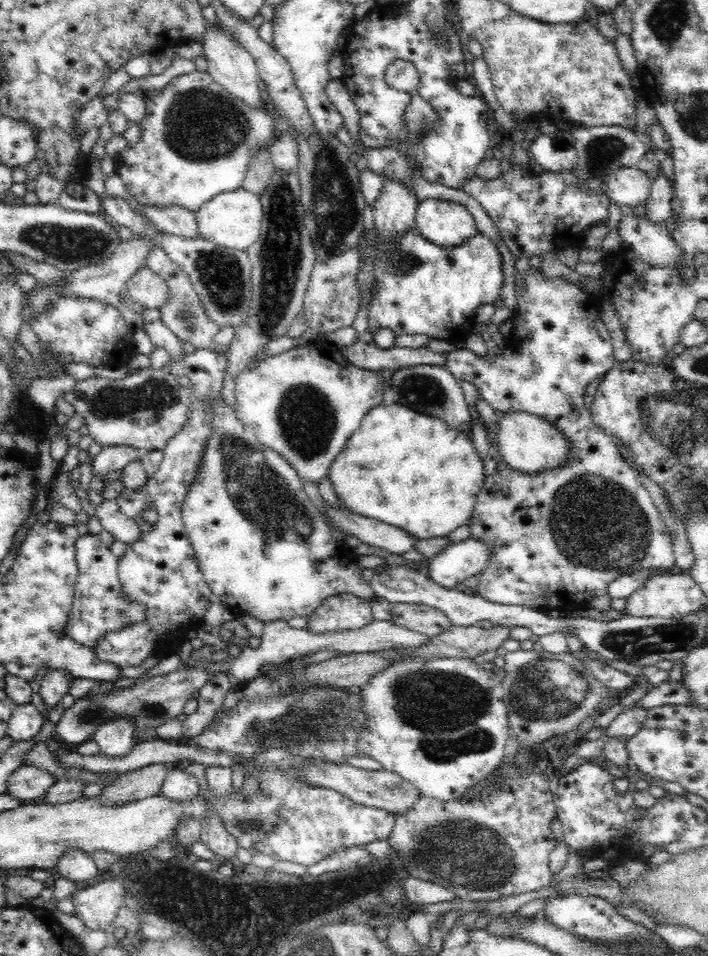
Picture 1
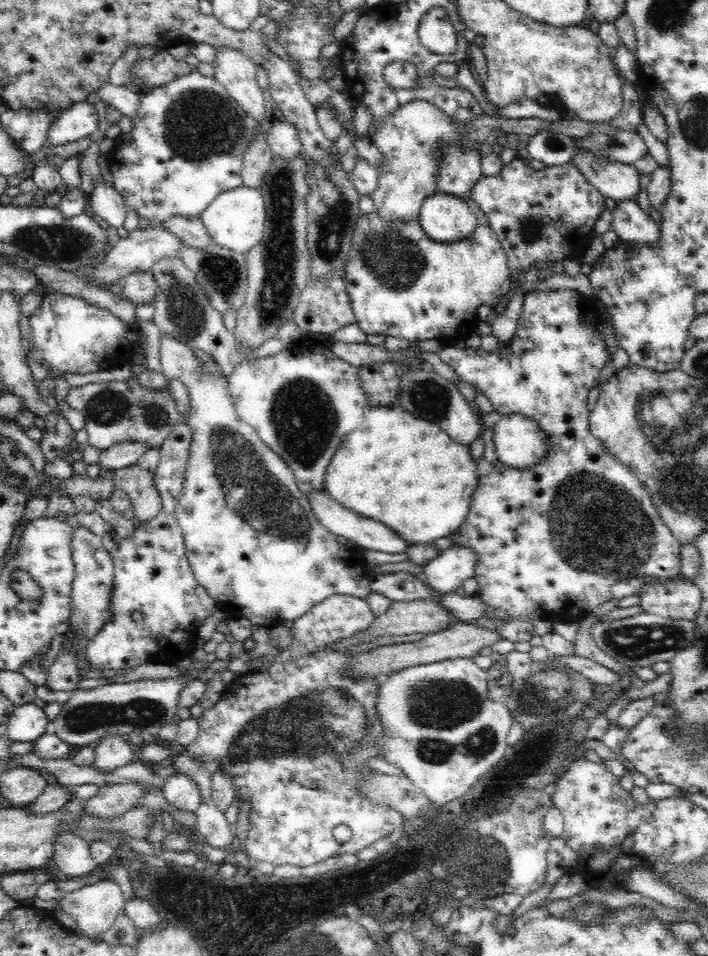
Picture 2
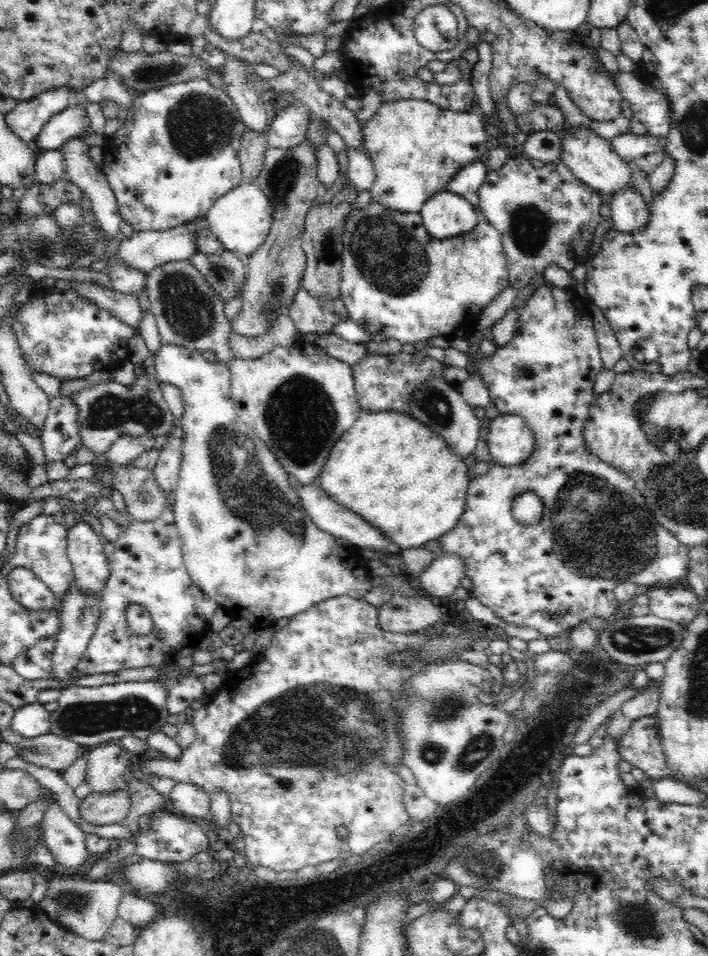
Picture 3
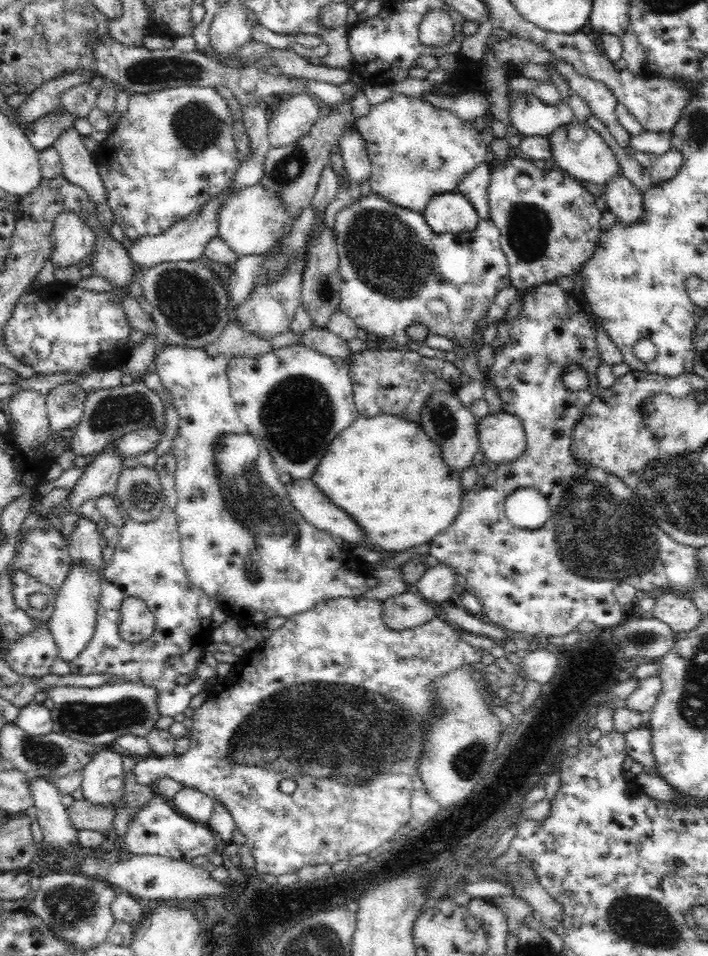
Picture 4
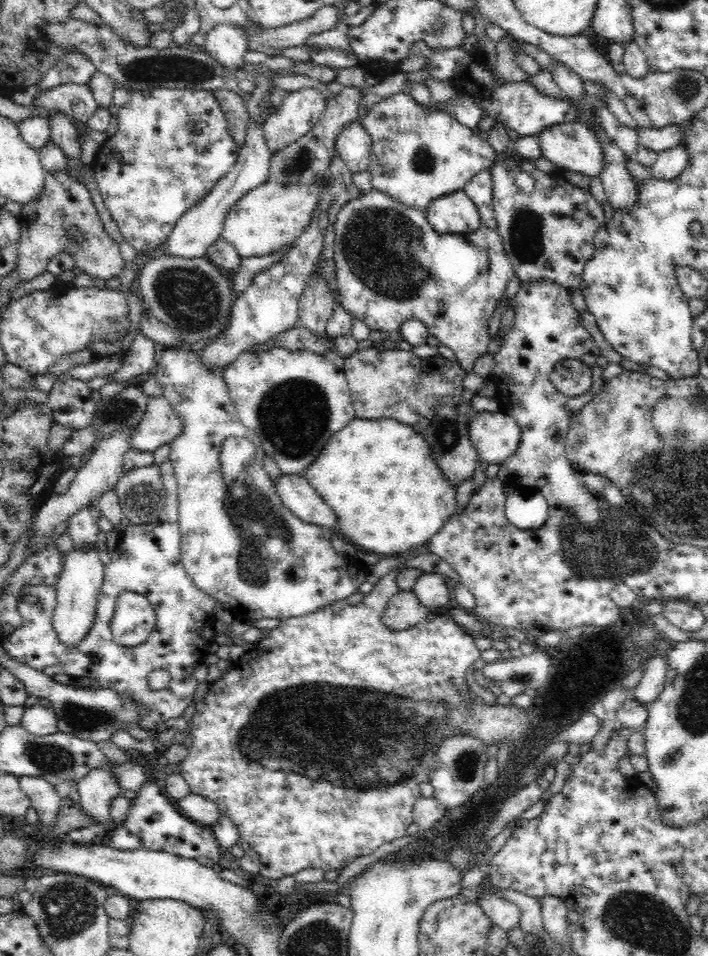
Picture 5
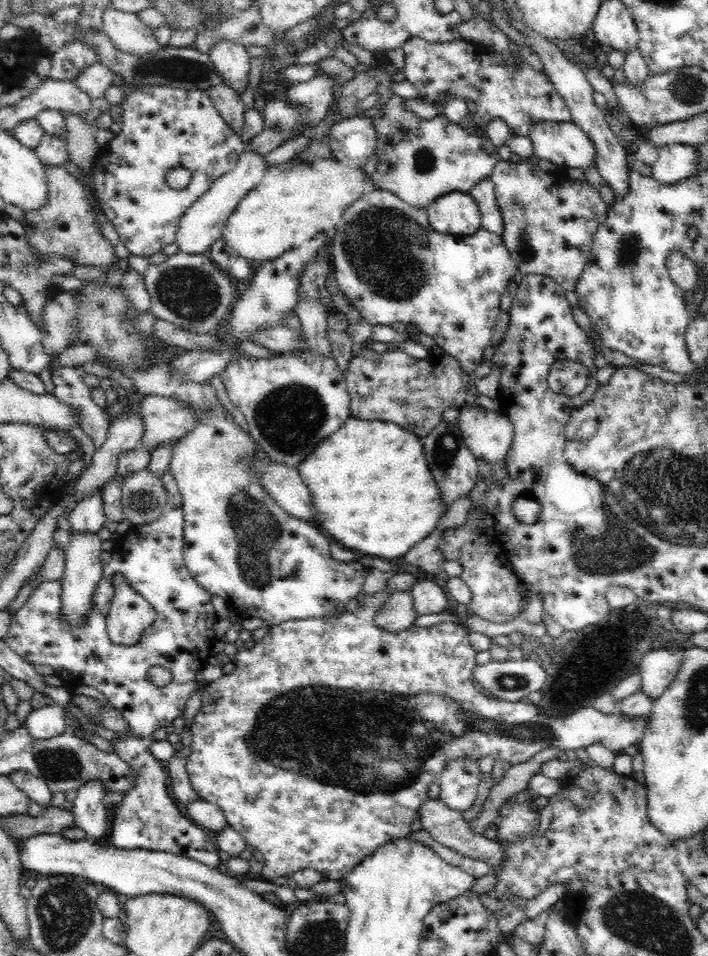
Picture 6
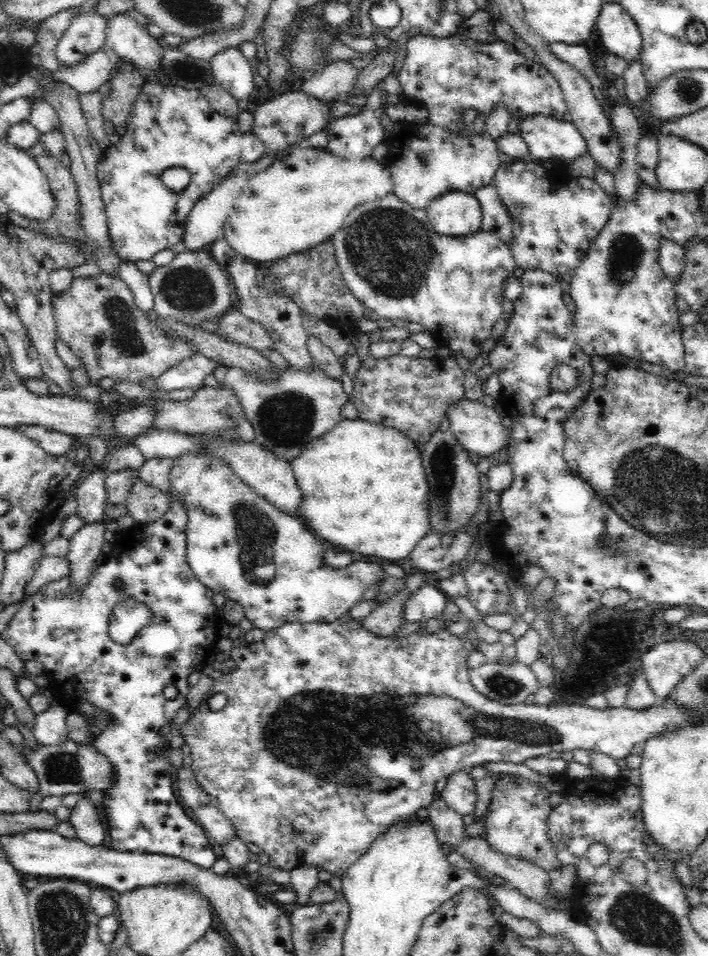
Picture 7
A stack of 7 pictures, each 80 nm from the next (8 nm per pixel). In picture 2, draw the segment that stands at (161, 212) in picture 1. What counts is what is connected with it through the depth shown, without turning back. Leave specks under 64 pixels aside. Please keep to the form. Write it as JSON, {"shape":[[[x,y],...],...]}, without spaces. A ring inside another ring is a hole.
{"shape":[[[172,217],[163,224],[163,228],[175,234],[184,245],[191,245],[192,248],[205,249],[214,243],[198,217]]]}

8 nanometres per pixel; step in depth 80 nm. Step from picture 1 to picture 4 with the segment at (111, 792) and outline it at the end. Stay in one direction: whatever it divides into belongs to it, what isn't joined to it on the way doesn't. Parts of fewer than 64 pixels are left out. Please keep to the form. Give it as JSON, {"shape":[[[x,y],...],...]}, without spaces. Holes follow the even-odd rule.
{"shape":[[[86,800],[74,801],[68,807],[66,813],[69,817],[70,825],[78,832],[82,830],[99,831],[104,833],[112,828],[114,816],[113,806],[101,808]]]}

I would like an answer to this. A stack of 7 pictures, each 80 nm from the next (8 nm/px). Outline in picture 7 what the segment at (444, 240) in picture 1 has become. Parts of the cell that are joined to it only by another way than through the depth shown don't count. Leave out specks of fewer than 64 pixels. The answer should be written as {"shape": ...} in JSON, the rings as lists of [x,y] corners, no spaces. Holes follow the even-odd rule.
{"shape":[[[460,190],[446,192],[425,208],[437,233],[442,236],[472,236],[481,231],[483,212],[475,195]]]}

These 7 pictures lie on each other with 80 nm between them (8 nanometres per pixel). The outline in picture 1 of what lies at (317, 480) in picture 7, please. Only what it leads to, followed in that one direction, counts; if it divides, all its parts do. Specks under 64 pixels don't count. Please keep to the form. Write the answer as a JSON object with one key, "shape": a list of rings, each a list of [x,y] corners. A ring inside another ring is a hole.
{"shape":[[[398,403],[372,407],[327,473],[334,495],[344,508],[404,528],[417,541],[447,537],[458,526],[467,524],[484,484],[482,460],[478,458],[470,436],[448,427],[444,419],[417,413]]]}

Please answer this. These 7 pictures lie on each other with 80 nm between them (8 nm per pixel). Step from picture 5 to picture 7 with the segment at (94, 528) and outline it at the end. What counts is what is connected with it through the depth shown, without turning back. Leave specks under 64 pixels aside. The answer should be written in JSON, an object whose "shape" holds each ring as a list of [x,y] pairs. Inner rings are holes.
{"shape":[[[96,468],[82,480],[76,490],[78,516],[88,524],[100,522],[102,514],[105,514],[108,498],[105,487],[107,476],[105,470]]]}

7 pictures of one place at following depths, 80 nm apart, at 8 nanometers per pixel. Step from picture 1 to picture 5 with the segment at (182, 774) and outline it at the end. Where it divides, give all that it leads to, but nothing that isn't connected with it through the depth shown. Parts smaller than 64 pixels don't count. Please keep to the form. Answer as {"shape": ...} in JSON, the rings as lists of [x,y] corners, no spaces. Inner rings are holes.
{"shape":[[[192,793],[190,796],[177,801],[176,805],[183,818],[192,823],[200,824],[204,828],[216,826],[216,822],[222,816],[220,809],[214,802],[198,794]]]}

